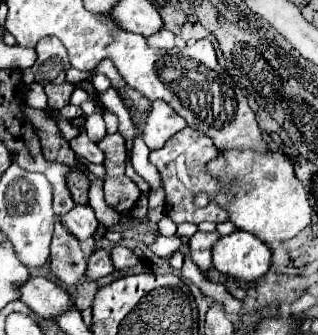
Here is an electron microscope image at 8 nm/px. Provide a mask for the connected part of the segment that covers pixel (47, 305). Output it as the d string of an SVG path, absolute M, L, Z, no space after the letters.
M30 276L18 288L18 294L28 308L32 308L38 316L46 318L54 318L58 312L64 312L72 304L70 296L60 286L40 276Z

